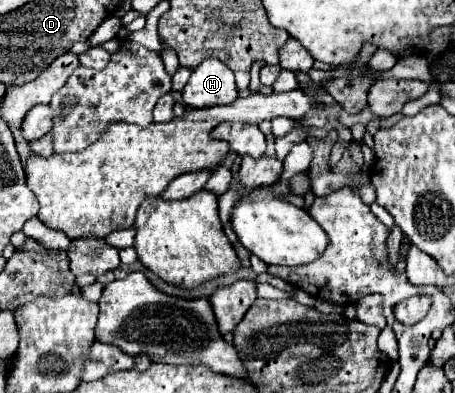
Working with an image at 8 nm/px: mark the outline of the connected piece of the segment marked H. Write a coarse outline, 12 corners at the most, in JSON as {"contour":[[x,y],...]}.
{"contour":[[216,57],[192,69],[182,89],[190,107],[230,105],[234,73]]}

